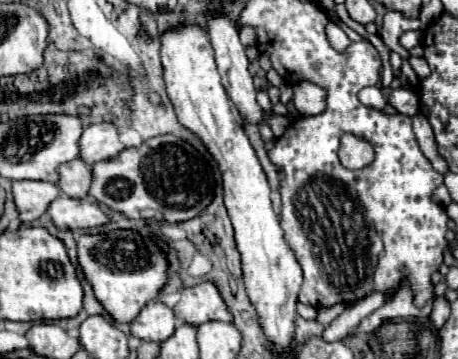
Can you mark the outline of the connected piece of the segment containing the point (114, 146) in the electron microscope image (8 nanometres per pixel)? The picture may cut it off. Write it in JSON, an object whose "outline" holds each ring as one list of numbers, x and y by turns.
{"outline":[[113,123,89,125,79,139,79,159,87,161,87,165,111,159,123,149,125,147,119,141,119,131]]}

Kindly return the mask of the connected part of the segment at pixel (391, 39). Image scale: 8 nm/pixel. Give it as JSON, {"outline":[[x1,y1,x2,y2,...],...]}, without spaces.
{"outline":[[387,11,387,15,385,15,385,19,383,19,383,29,381,29,381,39,383,39,383,43,391,49,391,51,395,51,395,53,399,53,403,59,409,59,409,51,405,51,403,47,401,47,401,43,399,43,399,37,401,37,401,33,403,31,411,31,411,29,423,29,425,25,419,21,419,19,407,19,403,13,399,13,399,11]]}

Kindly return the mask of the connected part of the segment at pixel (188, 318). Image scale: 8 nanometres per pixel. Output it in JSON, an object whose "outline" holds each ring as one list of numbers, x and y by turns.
{"outline":[[205,281,181,291,181,301,173,307,175,317,187,325,201,325,205,321,233,321,219,289]]}

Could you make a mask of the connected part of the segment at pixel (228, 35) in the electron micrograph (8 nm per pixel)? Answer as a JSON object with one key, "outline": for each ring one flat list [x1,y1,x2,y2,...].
{"outline":[[217,15,217,17,209,19,209,37,211,37,211,45,215,49,217,71,221,75,221,83,223,83,229,99,233,101,237,111,243,115,245,123,261,123,263,121,263,111,255,101,257,91,255,91,255,85,253,85,253,77,249,73,249,61,245,57,245,47,239,41,239,33,237,33,233,21,225,15]]}

